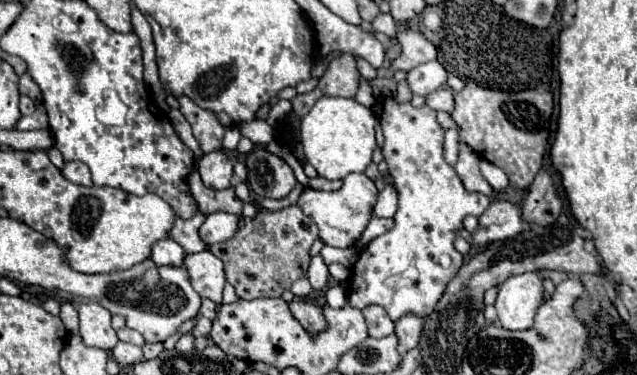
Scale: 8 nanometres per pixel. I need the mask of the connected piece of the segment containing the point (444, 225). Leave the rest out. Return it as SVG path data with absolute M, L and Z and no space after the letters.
M376 99L372 105L382 131L384 131L384 159L388 163L388 171L394 179L394 187L398 193L398 211L396 211L396 225L394 229L386 231L384 235L372 239L366 247L360 249L358 259L350 273L350 297L348 303L356 309L366 305L380 305L386 309L392 321L404 315L426 317L434 311L434 305L442 297L446 285L454 279L458 269L464 263L464 257L454 249L454 231L462 227L462 219L469 215L479 217L488 209L490 197L482 193L468 193L454 173L452 165L448 165L442 157L442 143L444 143L444 129L436 121L436 111L430 107L412 107L410 103L396 103L394 99Z

